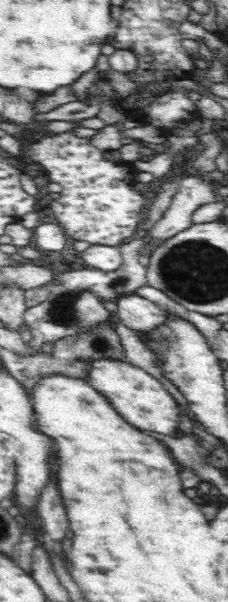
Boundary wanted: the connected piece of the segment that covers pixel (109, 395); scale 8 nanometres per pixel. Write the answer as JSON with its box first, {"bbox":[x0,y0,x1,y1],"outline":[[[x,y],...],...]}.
{"bbox":[84,358,184,437],"outline":[[[102,358],[90,362],[84,378],[130,425],[140,430],[177,437],[179,416],[184,406],[149,372],[128,361]]]}

